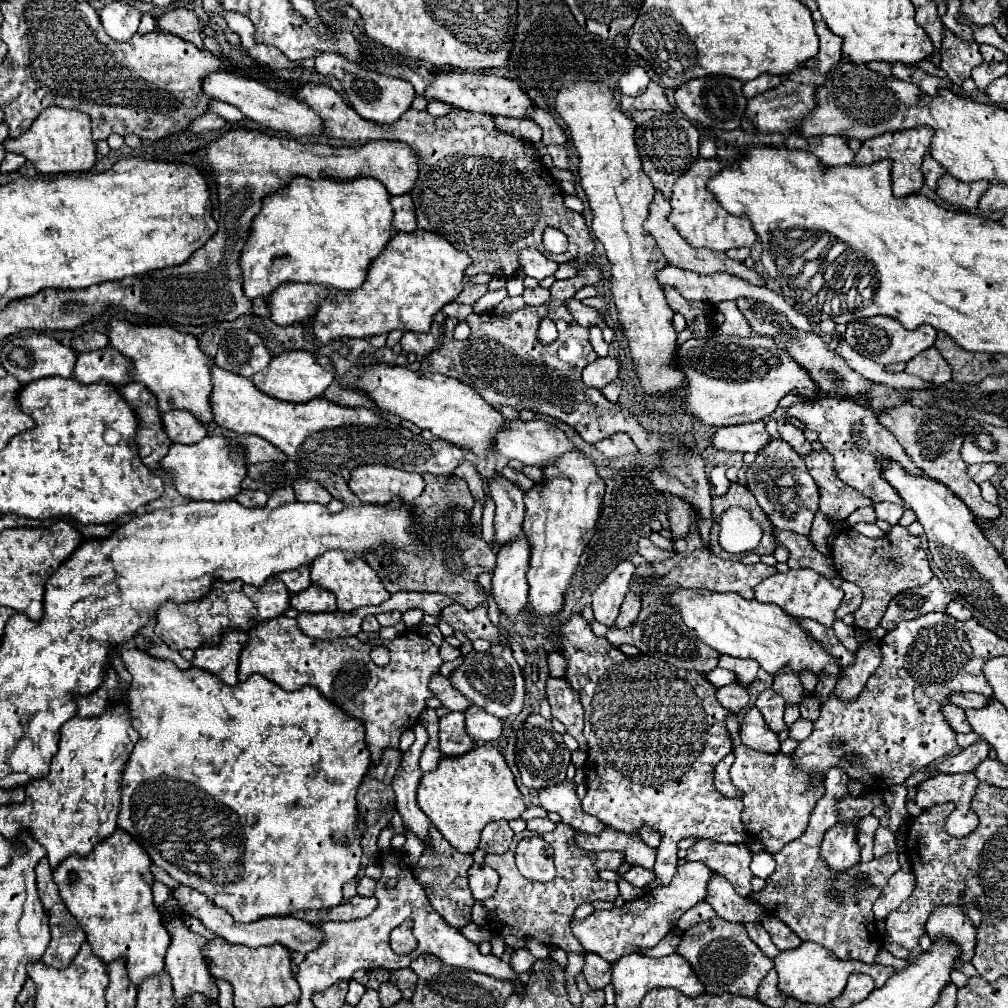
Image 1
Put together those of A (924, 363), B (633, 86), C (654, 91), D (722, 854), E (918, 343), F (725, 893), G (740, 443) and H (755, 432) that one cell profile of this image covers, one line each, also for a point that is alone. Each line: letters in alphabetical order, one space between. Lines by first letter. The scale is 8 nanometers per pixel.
A
B
C
D
E
F
G H

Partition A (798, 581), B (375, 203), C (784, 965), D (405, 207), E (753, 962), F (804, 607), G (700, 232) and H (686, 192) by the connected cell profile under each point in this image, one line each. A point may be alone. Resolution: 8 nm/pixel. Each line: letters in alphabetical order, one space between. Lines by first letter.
A F
B
C
D
E
G H

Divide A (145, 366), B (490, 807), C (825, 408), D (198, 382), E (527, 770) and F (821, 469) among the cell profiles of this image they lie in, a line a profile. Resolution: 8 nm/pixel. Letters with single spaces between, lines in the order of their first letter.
A D
B
C
E
F

